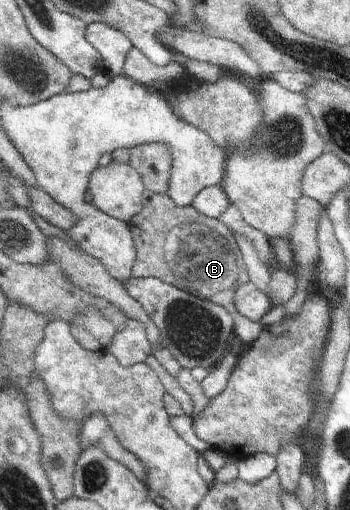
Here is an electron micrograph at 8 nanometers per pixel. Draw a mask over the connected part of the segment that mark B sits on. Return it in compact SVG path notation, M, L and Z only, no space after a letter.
M143 190L141 203L143 211L127 222L136 249L132 277L159 278L185 293L224 307L233 318L234 335L244 345L253 343L261 335L263 325L243 317L234 304L237 289L250 282L234 233L218 218L207 217L192 205L175 205L167 194Z

